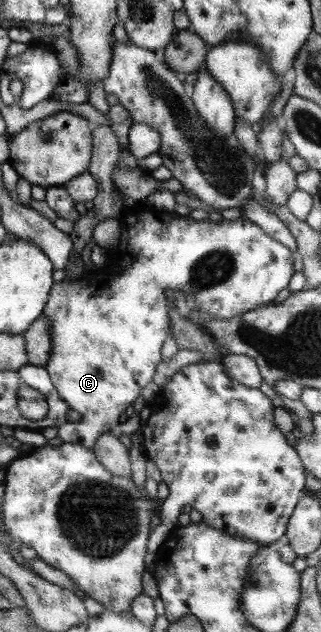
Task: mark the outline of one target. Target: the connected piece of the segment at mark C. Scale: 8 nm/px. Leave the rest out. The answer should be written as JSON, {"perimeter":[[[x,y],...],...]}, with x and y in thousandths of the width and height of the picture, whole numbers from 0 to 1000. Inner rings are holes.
{"perimeter":[[[455,323],[442,329],[424,326],[393,335],[380,334],[380,342],[368,348],[377,375],[371,375],[371,384],[358,391],[330,396],[333,418],[293,429],[265,427],[243,441],[212,443],[209,438],[199,438],[187,445],[165,446],[156,457],[156,473],[146,476],[131,495],[150,505],[150,513],[156,514],[156,551],[140,582],[171,616],[181,617],[184,628],[206,636],[218,647],[240,650],[252,657],[246,666],[209,666],[178,676],[174,691],[199,701],[243,703],[268,707],[271,712],[290,712],[296,698],[305,696],[321,684],[333,684],[364,674],[371,657],[396,647],[396,641],[408,641],[433,628],[439,612],[452,612],[470,603],[489,578],[505,573],[505,543],[530,530],[533,517],[526,498],[520,498],[520,483],[545,460],[570,465],[579,481],[607,494],[645,497],[651,502],[679,502],[682,505],[720,505],[850,479],[860,467],[897,453],[894,448],[903,448],[907,437],[913,437],[910,397],[894,389],[875,388],[875,384],[838,375],[829,366],[813,364],[794,353],[776,351],[757,347],[757,343],[745,343],[729,350],[698,347],[688,351],[657,351],[648,347],[598,350],[586,342],[561,342],[533,335],[492,335]]]}

